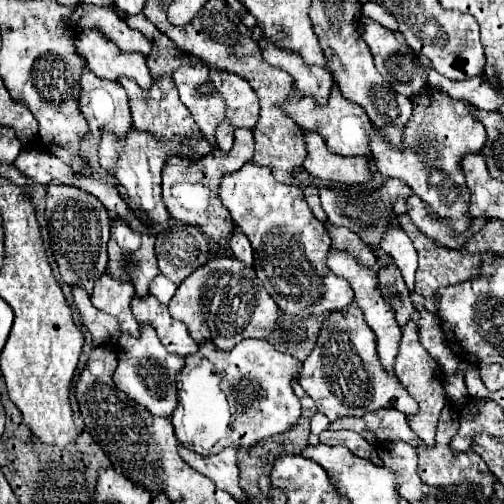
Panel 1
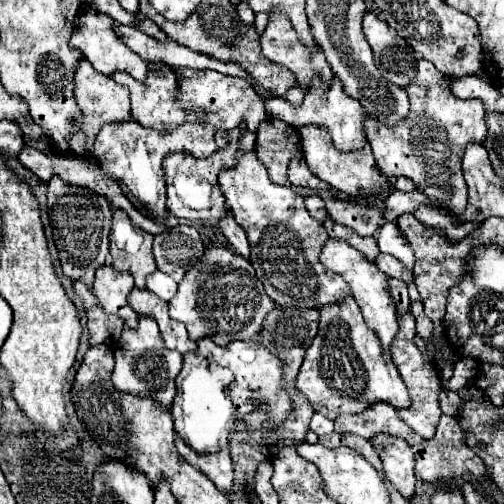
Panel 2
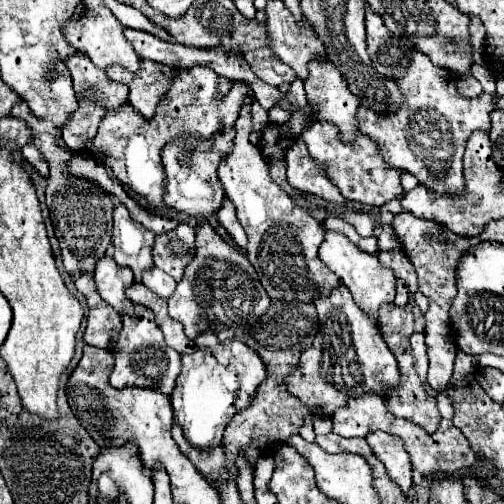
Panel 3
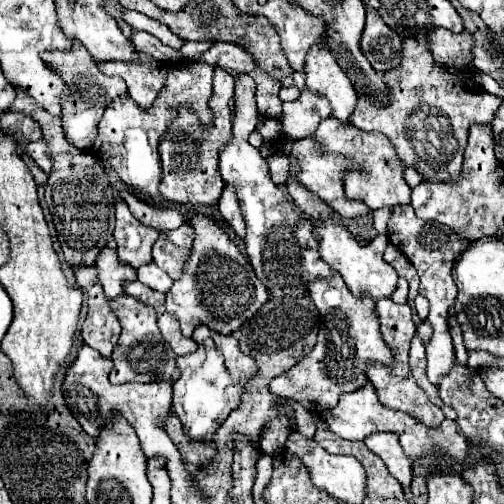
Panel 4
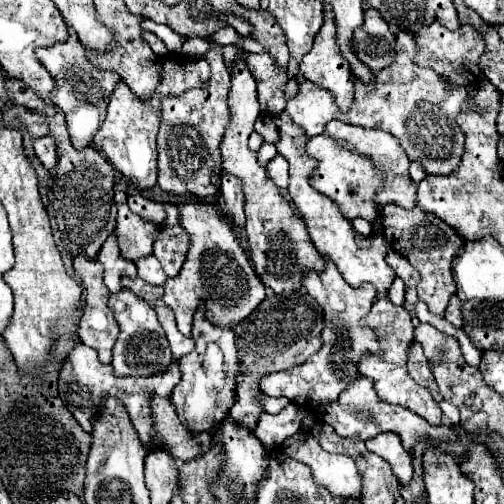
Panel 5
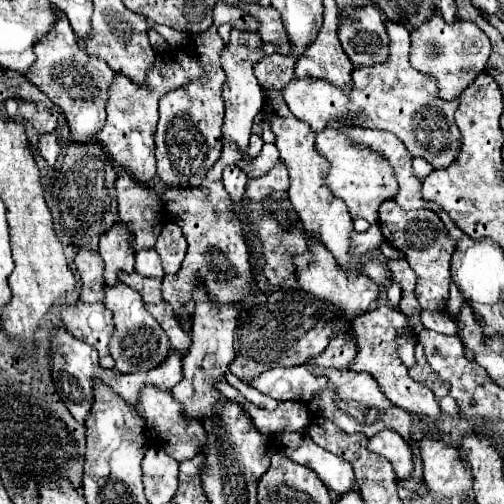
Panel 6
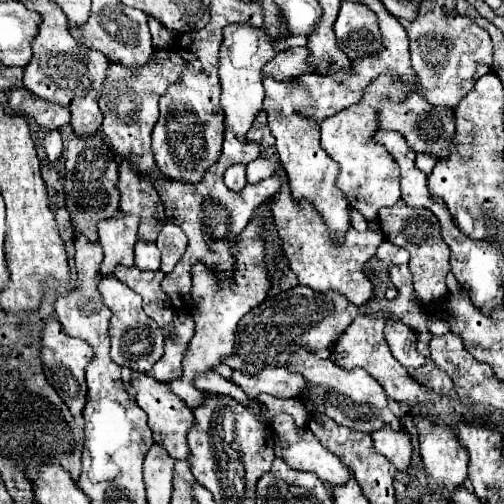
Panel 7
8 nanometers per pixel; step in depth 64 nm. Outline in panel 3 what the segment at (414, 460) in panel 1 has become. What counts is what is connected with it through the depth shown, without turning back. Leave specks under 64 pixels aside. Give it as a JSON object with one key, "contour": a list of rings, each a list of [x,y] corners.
{"contour":[[[374,432],[366,438],[378,460],[386,466],[388,476],[402,488],[404,494],[412,488],[412,464],[410,454],[404,450],[404,442],[400,436],[388,432]]]}

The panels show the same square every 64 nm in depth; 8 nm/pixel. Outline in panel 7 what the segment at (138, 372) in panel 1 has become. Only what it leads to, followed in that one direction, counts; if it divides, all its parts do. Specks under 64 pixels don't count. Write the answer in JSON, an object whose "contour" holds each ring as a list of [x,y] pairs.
{"contour":[[[100,276],[98,290],[102,294],[104,304],[112,310],[112,320],[110,320],[110,358],[118,366],[126,366],[130,370],[138,372],[148,372],[164,354],[164,332],[162,328],[146,316],[142,310],[142,298],[128,286],[124,286],[118,278],[114,276]]]}

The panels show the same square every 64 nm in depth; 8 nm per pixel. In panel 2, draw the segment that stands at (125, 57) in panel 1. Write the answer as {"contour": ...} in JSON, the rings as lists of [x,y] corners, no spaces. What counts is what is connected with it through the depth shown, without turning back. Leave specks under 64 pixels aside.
{"contour":[[[86,4],[80,6],[80,10],[76,14],[76,20],[74,20],[74,32],[72,32],[70,44],[76,50],[82,52],[82,56],[92,64],[92,68],[96,72],[112,76],[116,70],[124,70],[132,78],[136,78],[140,82],[146,80],[148,64],[140,56],[136,56],[136,52],[124,48],[124,44],[120,44],[120,40],[116,40],[116,34],[112,32],[112,18],[106,16],[106,14],[102,14],[102,12],[98,12],[92,6],[86,6]]]}

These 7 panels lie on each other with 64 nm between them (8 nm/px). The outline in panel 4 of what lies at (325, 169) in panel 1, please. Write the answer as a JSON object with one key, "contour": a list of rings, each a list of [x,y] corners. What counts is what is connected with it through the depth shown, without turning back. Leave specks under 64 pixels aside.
{"contour":[[[326,118],[320,122],[320,126],[312,134],[312,138],[326,154],[340,154],[354,164],[344,174],[344,192],[348,198],[360,200],[360,202],[368,204],[368,208],[372,208],[372,210],[384,208],[384,206],[408,204],[410,188],[402,178],[404,164],[400,164],[396,160],[396,152],[388,144],[388,140],[384,140],[384,136],[372,134],[372,132],[360,132],[360,128],[356,128],[356,126],[344,128],[344,124],[338,124],[338,120]]]}

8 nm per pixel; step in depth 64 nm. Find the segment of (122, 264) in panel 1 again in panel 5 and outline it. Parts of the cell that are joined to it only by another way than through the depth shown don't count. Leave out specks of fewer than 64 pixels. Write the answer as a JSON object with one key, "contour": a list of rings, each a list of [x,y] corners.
{"contour":[[[116,184],[114,186],[114,202],[118,206],[118,218],[116,218],[116,238],[120,252],[126,260],[138,262],[140,258],[146,258],[152,254],[154,240],[160,232],[160,226],[154,226],[150,222],[144,222],[140,216],[136,216],[128,204],[126,204],[126,194],[128,186],[126,184]]]}

